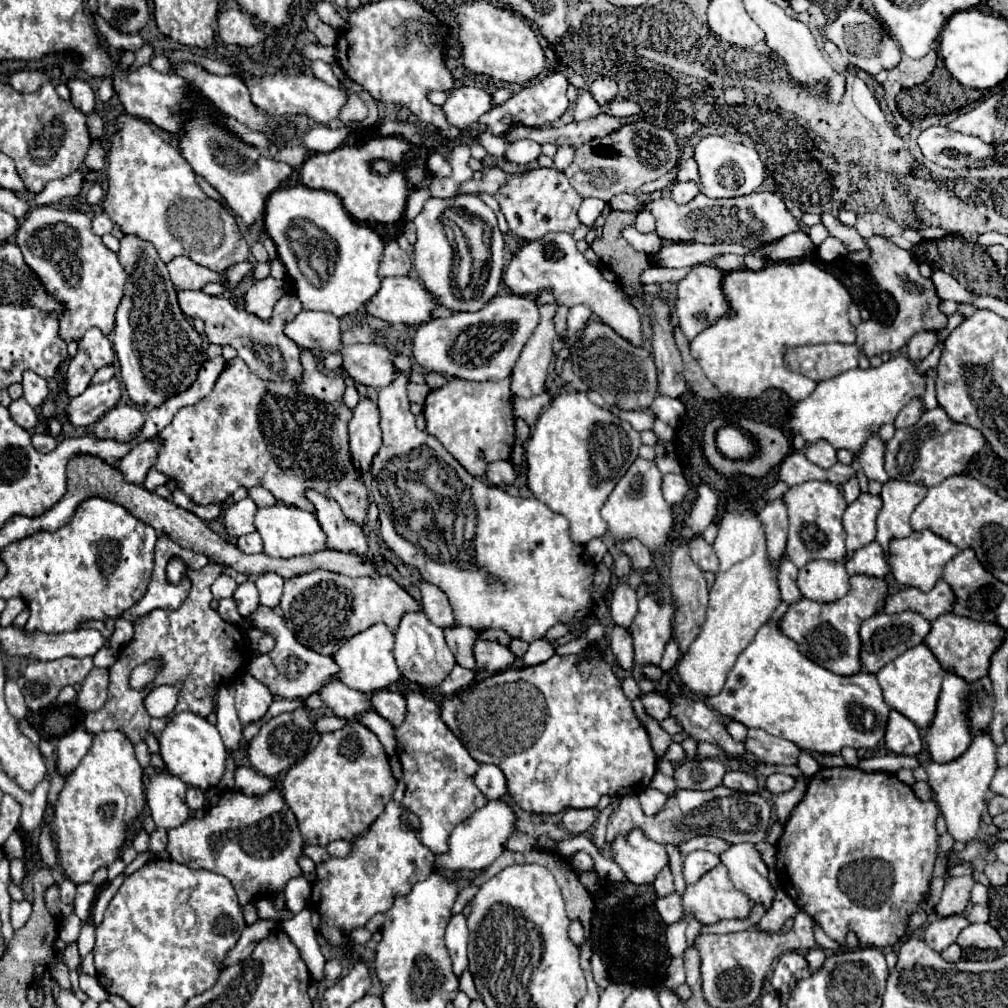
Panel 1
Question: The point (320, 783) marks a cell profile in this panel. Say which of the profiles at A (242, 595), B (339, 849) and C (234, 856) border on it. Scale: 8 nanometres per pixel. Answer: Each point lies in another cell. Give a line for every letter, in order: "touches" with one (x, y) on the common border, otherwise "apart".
A: apart
B: touches (339, 839)
C: touches (292, 812)

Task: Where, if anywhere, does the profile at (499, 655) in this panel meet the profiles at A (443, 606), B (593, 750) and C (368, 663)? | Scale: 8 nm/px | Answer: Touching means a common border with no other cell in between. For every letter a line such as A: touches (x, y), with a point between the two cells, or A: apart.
A: apart
B: touches (501, 670)
C: apart

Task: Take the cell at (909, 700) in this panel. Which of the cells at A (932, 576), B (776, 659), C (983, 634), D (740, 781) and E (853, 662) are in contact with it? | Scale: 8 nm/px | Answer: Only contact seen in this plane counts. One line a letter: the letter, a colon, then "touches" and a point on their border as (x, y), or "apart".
A: apart
B: touches (881, 692)
C: touches (935, 656)
D: apart
E: apart

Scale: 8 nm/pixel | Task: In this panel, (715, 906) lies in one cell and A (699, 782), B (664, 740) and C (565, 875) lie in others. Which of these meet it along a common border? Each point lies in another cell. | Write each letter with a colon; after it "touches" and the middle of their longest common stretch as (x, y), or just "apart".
A: apart
B: apart
C: apart

